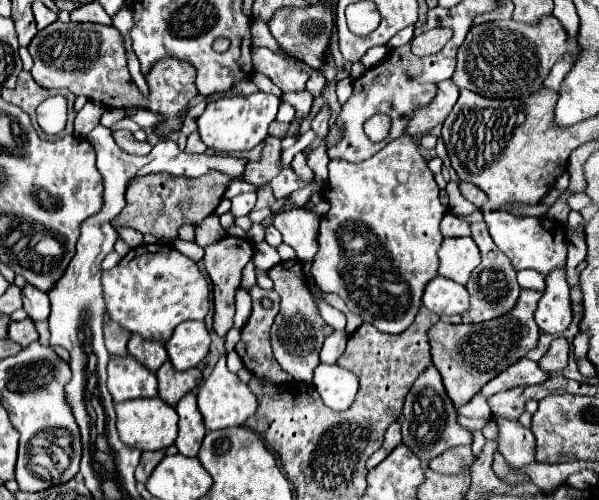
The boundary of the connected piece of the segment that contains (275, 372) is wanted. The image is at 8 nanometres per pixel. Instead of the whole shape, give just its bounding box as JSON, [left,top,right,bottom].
[235,285,291,383]

